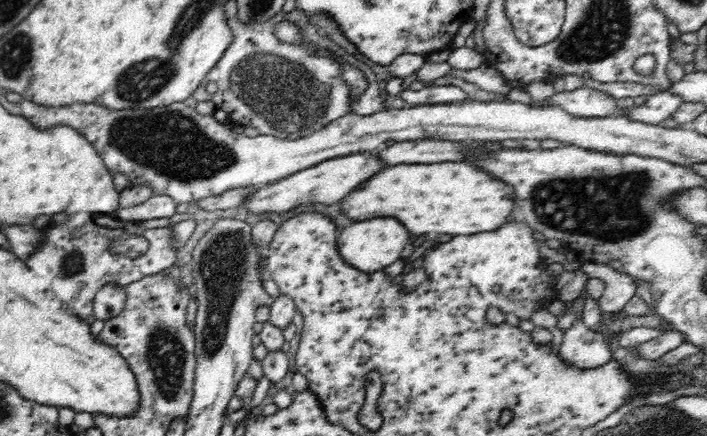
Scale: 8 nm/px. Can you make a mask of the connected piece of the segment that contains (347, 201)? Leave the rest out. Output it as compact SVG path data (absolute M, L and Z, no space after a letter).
M462 161L384 165L340 200L340 214L351 223L366 218L396 218L406 232L420 237L430 233L472 235L496 230L508 218L520 218L514 209L511 186Z

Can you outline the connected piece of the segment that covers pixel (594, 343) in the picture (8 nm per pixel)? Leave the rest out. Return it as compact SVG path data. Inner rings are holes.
M580 316L571 327L563 332L558 350L558 358L578 370L598 368L610 362L610 337L603 332L592 332L582 322Z

